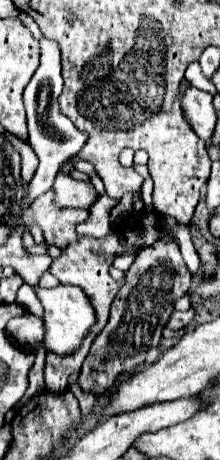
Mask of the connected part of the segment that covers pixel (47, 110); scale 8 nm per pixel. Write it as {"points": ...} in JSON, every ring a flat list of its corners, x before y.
{"points":[[44,34,40,36,40,66,34,72,30,84,24,90,24,106,26,106,26,114,28,114,28,142,32,146,32,150,36,152,40,164,38,170,34,174,34,178,30,180,26,194,22,198,22,208,28,208,40,194,48,192,54,184,56,174,60,172,62,164,66,164,70,158,74,158,82,146,88,140,86,132,80,132,70,118,66,118,60,112,58,106,58,96,62,92,62,76,60,76,60,48,58,42,52,38,46,38]]}

